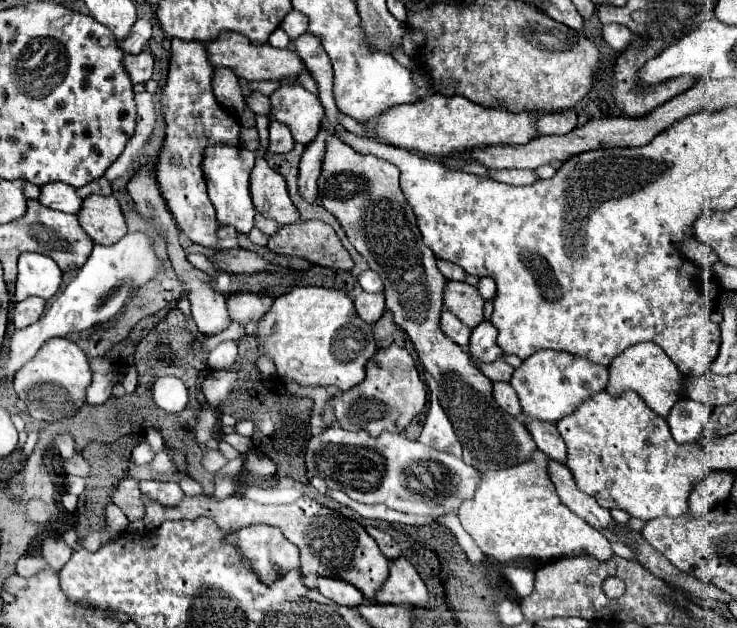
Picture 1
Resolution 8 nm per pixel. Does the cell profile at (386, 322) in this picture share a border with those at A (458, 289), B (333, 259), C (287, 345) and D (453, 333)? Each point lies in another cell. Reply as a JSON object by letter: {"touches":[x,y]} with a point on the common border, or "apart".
{"A":"apart","B":"apart","C":{"touches":[374,337]},"D":"apart"}

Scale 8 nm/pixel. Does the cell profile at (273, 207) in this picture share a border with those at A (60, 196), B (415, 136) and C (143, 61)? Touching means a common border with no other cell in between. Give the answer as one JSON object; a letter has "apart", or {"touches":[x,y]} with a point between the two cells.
{"A":"apart","B":"apart","C":"apart"}

